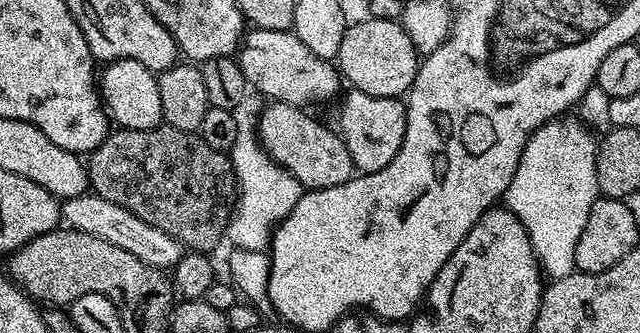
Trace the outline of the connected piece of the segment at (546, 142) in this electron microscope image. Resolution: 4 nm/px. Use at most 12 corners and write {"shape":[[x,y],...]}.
{"shape":[[566,120],[526,142],[504,195],[539,267],[573,259],[600,195],[596,138]]}

